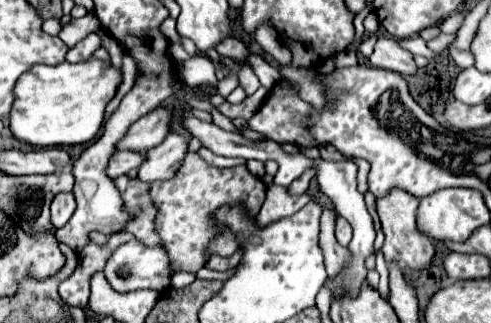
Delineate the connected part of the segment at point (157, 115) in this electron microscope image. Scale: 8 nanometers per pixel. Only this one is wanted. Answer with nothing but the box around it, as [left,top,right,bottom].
[117,108,171,152]

